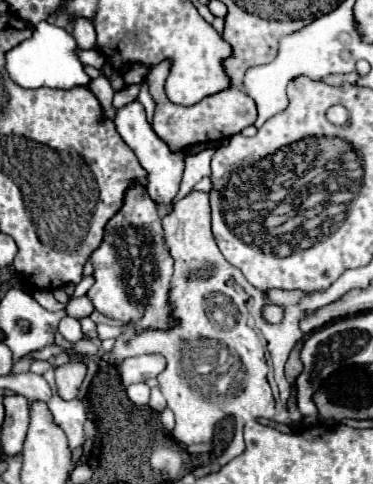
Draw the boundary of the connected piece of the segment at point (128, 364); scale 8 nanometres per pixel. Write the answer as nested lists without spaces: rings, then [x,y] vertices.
[[[143,354],[135,358],[125,358],[117,368],[123,380],[123,386],[135,384],[135,382],[145,382],[149,378],[157,378],[167,366],[165,356],[161,354]]]

